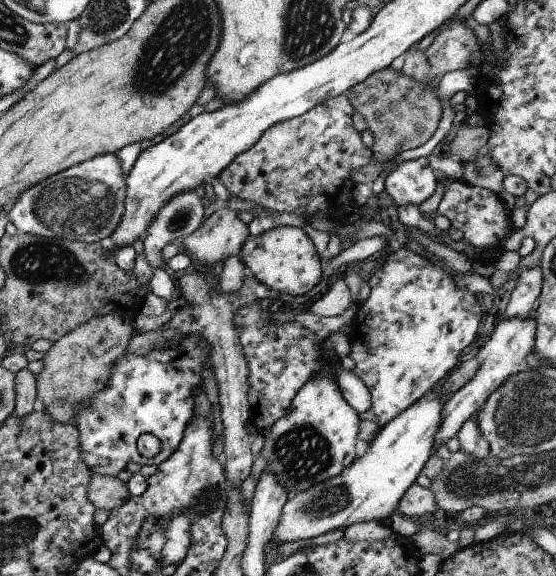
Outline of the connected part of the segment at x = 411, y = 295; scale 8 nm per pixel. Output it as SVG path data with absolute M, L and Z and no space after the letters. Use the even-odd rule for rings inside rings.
M394 247L389 253L384 263L374 272L371 272L370 278L366 279L370 291L366 299L357 305L357 311L353 314L353 318L349 323L348 335L350 341L350 359L354 360L354 368L351 372L358 377L364 387L368 389L370 395L370 409L368 417L373 418L379 427L388 423L394 416L402 413L412 403L416 403L419 397L422 397L428 391L432 391L438 383L441 383L458 363L458 355L462 353L464 347L472 343L472 339L476 337L476 330L480 317L482 317L483 309L479 302L479 297L468 290L462 290L454 281L454 274L446 274L438 266L431 264L426 258L406 249L405 247Z

